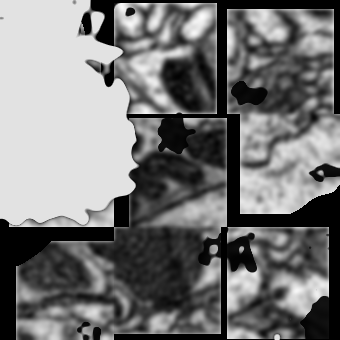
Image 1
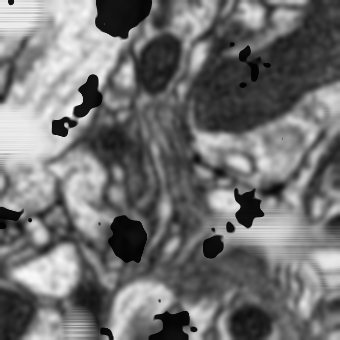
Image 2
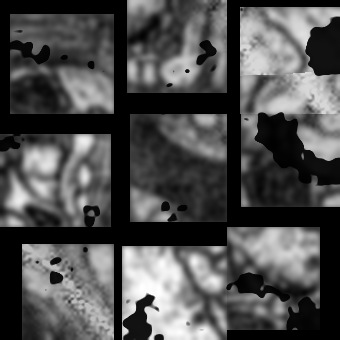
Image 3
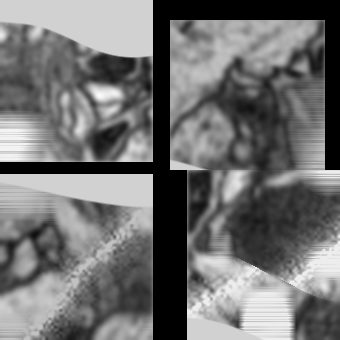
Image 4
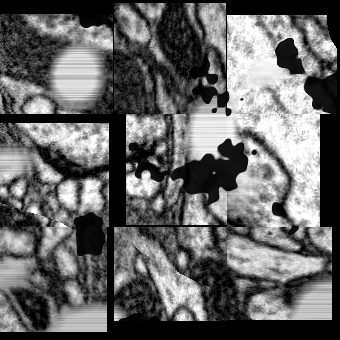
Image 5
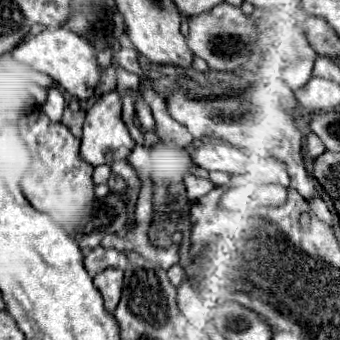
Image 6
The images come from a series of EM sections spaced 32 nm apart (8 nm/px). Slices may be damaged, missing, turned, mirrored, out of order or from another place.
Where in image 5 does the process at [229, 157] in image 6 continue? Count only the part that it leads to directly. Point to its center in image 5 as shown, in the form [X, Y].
[146, 183]

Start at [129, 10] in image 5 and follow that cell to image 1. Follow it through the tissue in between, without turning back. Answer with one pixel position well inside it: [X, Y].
[163, 321]

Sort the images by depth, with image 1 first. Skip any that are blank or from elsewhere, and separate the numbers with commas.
1, 6, 2, 4, 3, 5

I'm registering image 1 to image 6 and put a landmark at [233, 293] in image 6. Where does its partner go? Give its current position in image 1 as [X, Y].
[132, 293]

